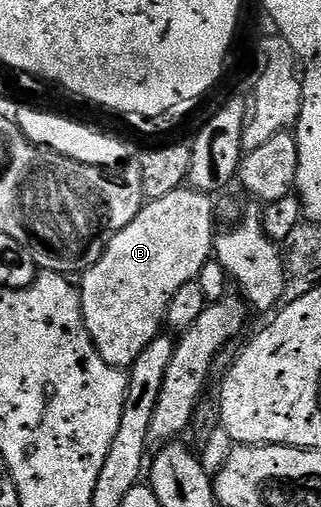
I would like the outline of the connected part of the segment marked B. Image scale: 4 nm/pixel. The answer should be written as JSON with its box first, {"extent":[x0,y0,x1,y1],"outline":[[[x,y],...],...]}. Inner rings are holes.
{"extent":[79,186,214,369],"outline":[[[191,186],[174,190],[166,198],[148,200],[140,213],[114,238],[110,238],[108,249],[94,262],[94,266],[83,273],[79,281],[80,301],[84,325],[102,358],[115,368],[131,369],[132,363],[150,346],[150,342],[161,335],[166,324],[170,298],[186,286],[186,282],[197,279],[203,266],[214,252],[214,200],[207,192],[198,192]]]}

